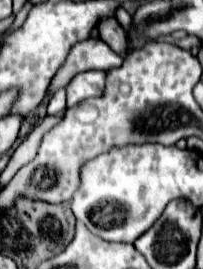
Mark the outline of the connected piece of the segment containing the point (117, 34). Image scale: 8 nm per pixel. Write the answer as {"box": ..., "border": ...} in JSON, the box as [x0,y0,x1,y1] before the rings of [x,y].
{"box":[96,17,128,55],"border":[[[106,17],[104,21],[100,21],[100,25],[96,25],[100,39],[106,41],[116,53],[126,55],[128,53],[128,39],[126,33],[122,29],[122,25],[114,19],[114,17]]]}

